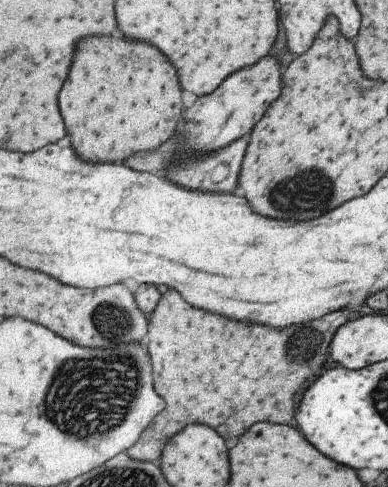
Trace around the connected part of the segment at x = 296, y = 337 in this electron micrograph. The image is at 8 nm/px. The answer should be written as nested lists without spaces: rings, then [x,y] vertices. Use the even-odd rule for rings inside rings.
[[[169,290],[163,300],[161,300],[161,306],[157,306],[155,314],[153,314],[153,320],[151,320],[151,326],[149,326],[149,352],[153,356],[153,362],[155,362],[155,382],[157,382],[157,390],[161,390],[161,396],[167,398],[169,406],[165,412],[161,412],[157,416],[157,422],[153,422],[153,426],[149,426],[149,430],[145,432],[145,438],[141,438],[141,442],[137,442],[137,446],[133,446],[133,450],[129,450],[129,456],[137,458],[137,460],[147,460],[147,462],[153,462],[153,460],[159,460],[163,456],[165,445],[172,440],[171,436],[181,432],[187,424],[191,422],[203,422],[203,424],[209,424],[213,426],[221,436],[243,436],[253,424],[257,422],[275,422],[275,424],[289,424],[293,418],[295,418],[295,396],[301,388],[307,388],[311,386],[322,374],[323,368],[325,368],[325,362],[327,362],[327,356],[329,356],[329,349],[332,347],[331,342],[334,341],[338,330],[347,324],[351,319],[351,312],[347,310],[337,310],[337,312],[331,312],[327,314],[325,318],[319,318],[319,320],[313,320],[309,324],[293,324],[289,328],[271,328],[271,326],[263,326],[263,324],[245,324],[245,322],[237,322],[237,320],[231,320],[231,318],[225,318],[221,314],[213,314],[213,312],[207,312],[207,310],[193,310],[185,300],[183,296],[177,292],[177,290]]]

